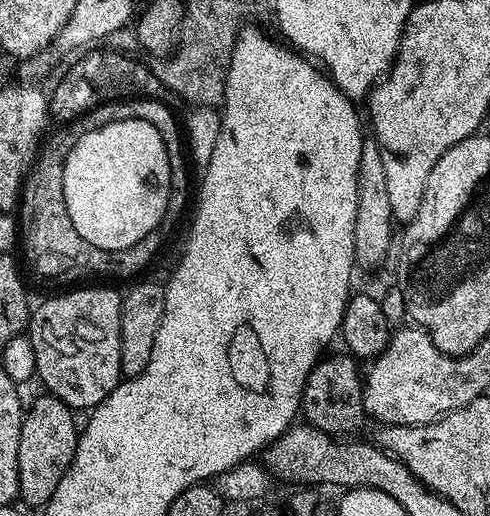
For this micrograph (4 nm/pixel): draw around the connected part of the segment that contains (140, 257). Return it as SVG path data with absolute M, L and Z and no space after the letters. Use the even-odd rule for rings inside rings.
M150 97L139 99L117 99L96 105L83 117L76 118L68 124L61 124L47 134L41 144L32 170L24 180L22 196L18 206L20 217L20 233L24 236L24 249L28 252L28 261L44 277L84 277L88 273L88 264L96 273L117 273L120 277L128 277L131 273L140 273L156 257L160 249L159 232L146 235L134 243L132 249L123 249L117 253L107 253L104 249L93 249L74 231L74 223L70 223L66 211L66 195L64 194L64 176L66 175L66 159L70 159L70 151L74 151L74 143L82 139L90 131L98 127L106 127L106 123L114 123L122 119L142 119L150 123L162 135L164 146L168 152L168 162L172 172L172 195L168 198L169 210L180 209L188 201L188 167L186 141L182 136L182 125L176 122L176 113L167 104Z

